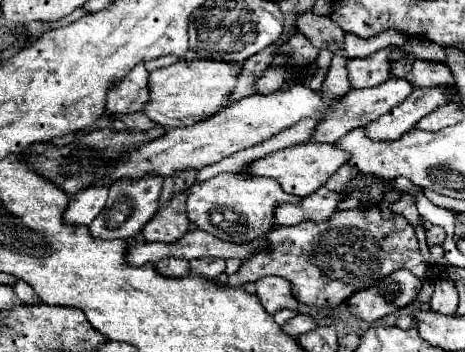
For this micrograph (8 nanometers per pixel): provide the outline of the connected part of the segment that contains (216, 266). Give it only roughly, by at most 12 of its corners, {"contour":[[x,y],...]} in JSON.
{"contour":[[194,259],[190,275],[214,279],[226,269],[224,259]]}

